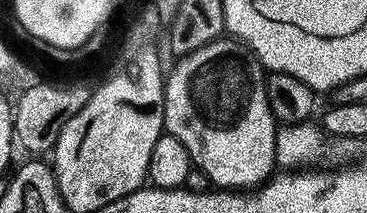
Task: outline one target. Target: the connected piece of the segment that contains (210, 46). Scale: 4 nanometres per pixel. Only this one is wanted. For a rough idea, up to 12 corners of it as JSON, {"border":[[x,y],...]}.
{"border":[[221,36],[167,71],[164,128],[213,187],[272,177],[266,71]]}

